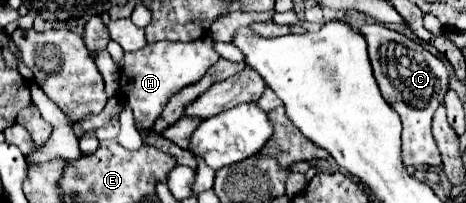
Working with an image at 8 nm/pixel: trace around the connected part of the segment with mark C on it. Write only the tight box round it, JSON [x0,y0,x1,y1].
[360,24,448,166]

